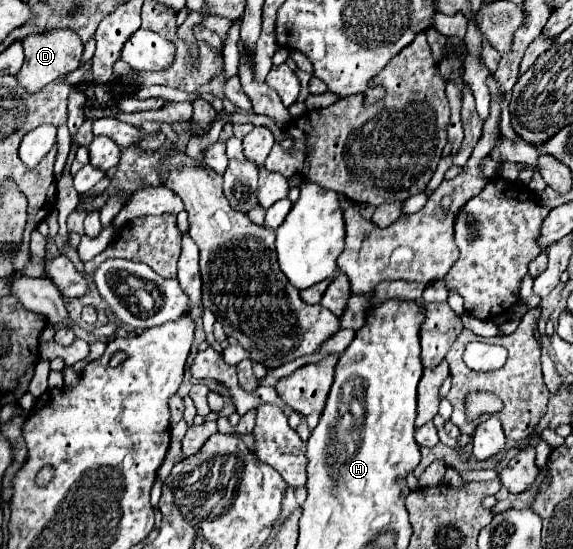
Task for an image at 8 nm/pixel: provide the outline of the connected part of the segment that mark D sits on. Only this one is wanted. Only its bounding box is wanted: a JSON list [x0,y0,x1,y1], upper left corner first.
[17,28,83,94]

